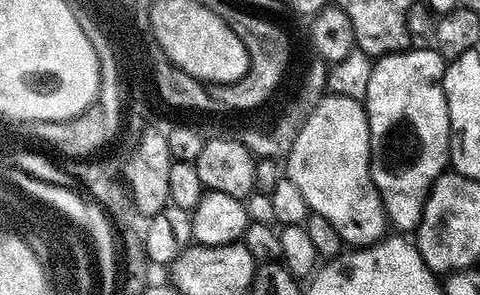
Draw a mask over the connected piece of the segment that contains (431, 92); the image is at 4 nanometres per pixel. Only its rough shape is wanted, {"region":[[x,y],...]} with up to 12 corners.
{"region":[[378,57],[365,107],[388,225],[419,227],[449,168],[445,59]]}

